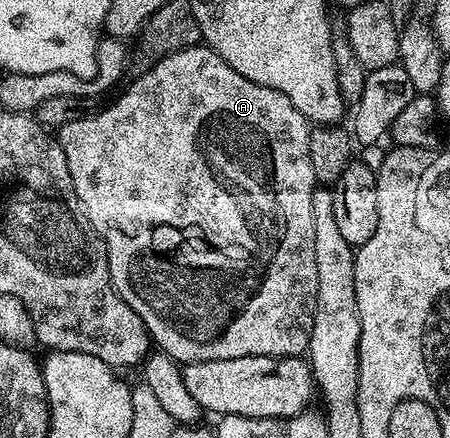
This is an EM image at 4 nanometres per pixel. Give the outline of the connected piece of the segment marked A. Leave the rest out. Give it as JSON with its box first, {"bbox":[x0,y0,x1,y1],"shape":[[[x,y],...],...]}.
{"bbox":[56,46,318,366],"shape":[[[199,46],[196,48],[185,48],[176,54],[168,54],[163,60],[156,61],[150,68],[145,69],[130,85],[125,85],[126,93],[119,98],[115,104],[107,106],[103,112],[95,111],[93,114],[81,116],[79,120],[73,120],[57,129],[56,139],[58,145],[64,150],[64,158],[68,162],[68,170],[72,178],[72,186],[82,203],[82,209],[86,212],[86,217],[95,230],[98,231],[99,238],[106,243],[106,253],[110,263],[110,281],[128,306],[140,314],[144,326],[150,331],[150,339],[161,351],[165,352],[178,364],[185,366],[191,364],[193,360],[223,360],[224,358],[244,358],[245,356],[302,356],[310,347],[310,332],[314,328],[314,303],[318,297],[318,279],[316,278],[316,230],[314,229],[314,190],[316,181],[312,170],[312,158],[310,157],[310,121],[292,106],[292,102],[280,90],[272,90],[268,86],[260,86],[244,74],[236,74],[220,54],[216,54],[210,48]]]}

